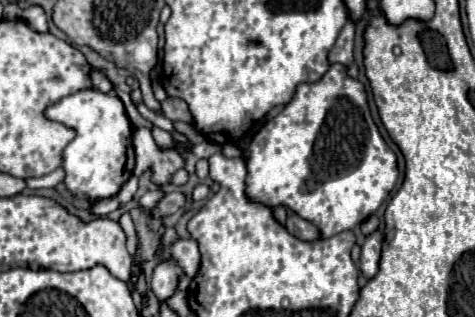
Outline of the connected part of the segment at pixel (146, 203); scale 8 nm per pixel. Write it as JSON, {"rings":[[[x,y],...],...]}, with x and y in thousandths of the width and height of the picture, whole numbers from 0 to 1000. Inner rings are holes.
{"rings":[[[337,596],[314,603],[295,625],[293,644],[303,656],[322,656],[345,621],[345,615],[347,609]]]}

